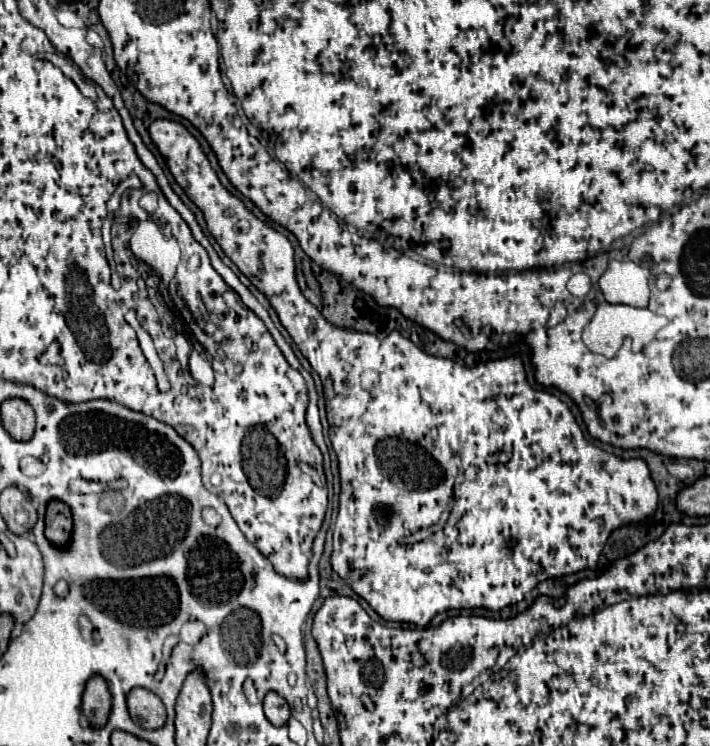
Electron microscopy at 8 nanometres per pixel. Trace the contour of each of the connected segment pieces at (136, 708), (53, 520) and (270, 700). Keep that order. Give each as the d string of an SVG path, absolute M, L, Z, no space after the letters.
M134 688L128 694L128 710L132 720L146 730L162 728L166 722L166 708L162 700L146 688Z
M52 500L46 512L46 538L56 548L64 548L70 544L72 536L72 514L64 502Z
M268 692L266 698L264 698L264 712L266 712L266 718L274 724L274 726L284 726L290 718L290 706L288 702L278 696L276 692Z

